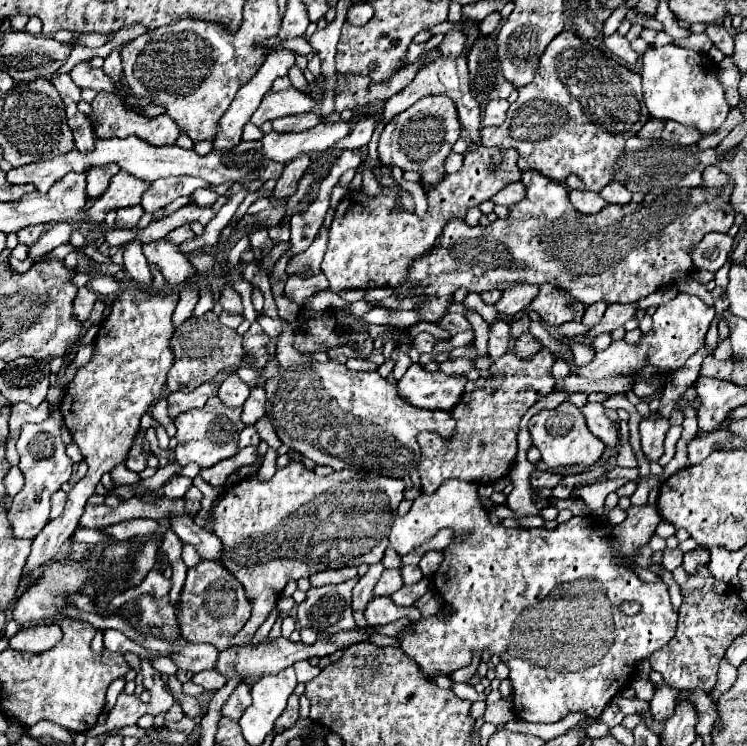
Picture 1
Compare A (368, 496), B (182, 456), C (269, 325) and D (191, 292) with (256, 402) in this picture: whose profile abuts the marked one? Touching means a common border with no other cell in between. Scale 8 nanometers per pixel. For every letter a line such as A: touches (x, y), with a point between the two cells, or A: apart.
A: apart
B: touches (240, 417)
C: apart
D: apart

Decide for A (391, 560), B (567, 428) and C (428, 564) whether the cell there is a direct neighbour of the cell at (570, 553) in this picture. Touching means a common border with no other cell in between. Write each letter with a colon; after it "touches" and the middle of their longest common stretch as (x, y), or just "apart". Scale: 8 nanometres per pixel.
A: touches (394, 550)
B: apart
C: touches (439, 565)

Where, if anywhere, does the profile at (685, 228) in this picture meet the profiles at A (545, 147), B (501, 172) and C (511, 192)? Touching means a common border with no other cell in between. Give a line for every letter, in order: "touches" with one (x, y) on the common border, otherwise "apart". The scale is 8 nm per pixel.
A: touches (543, 175)
B: touches (432, 250)
C: touches (524, 195)

